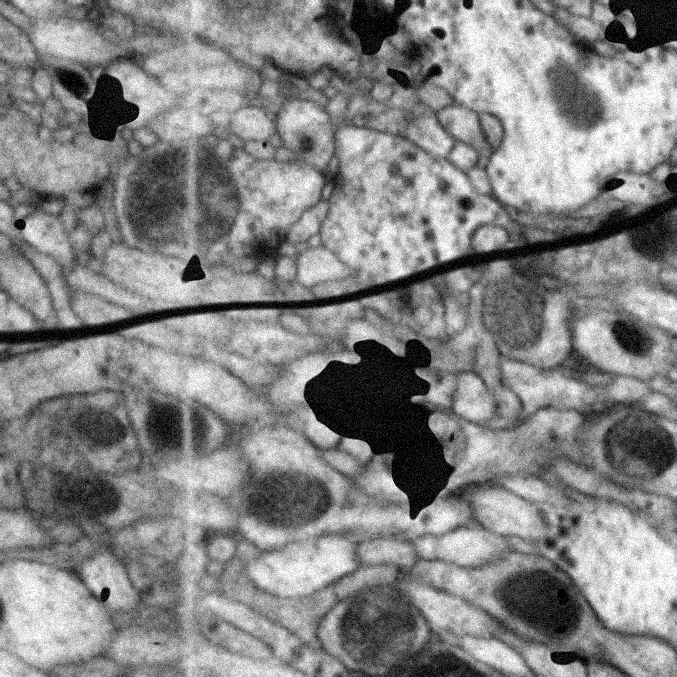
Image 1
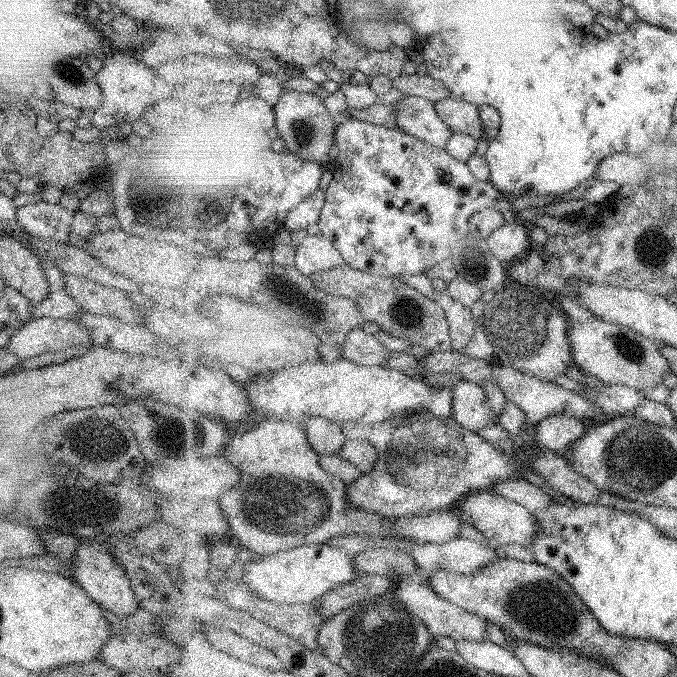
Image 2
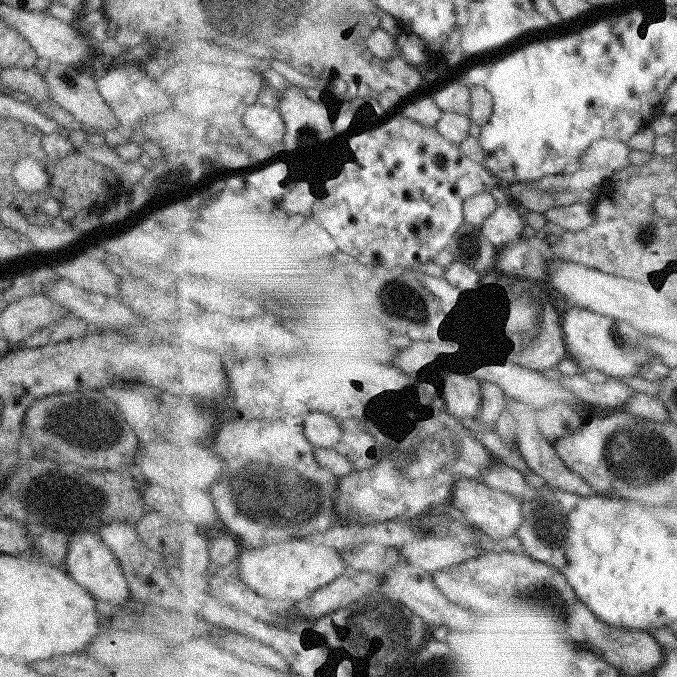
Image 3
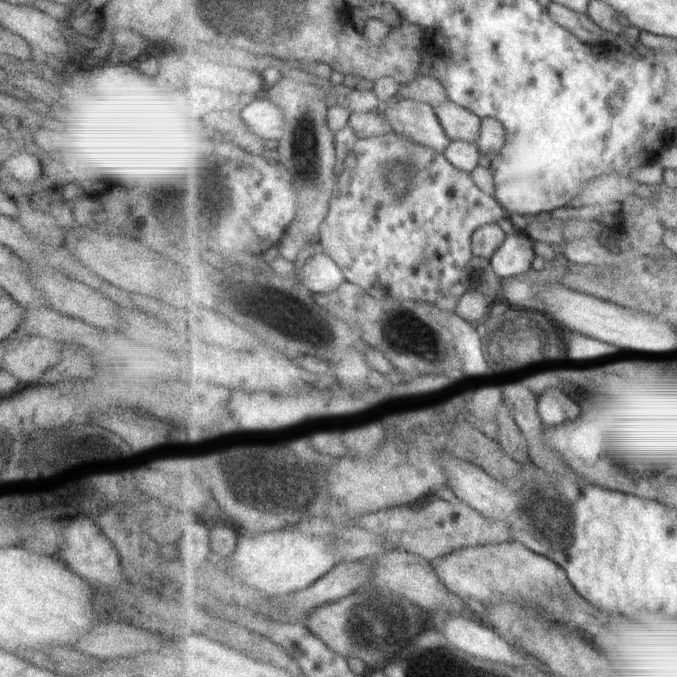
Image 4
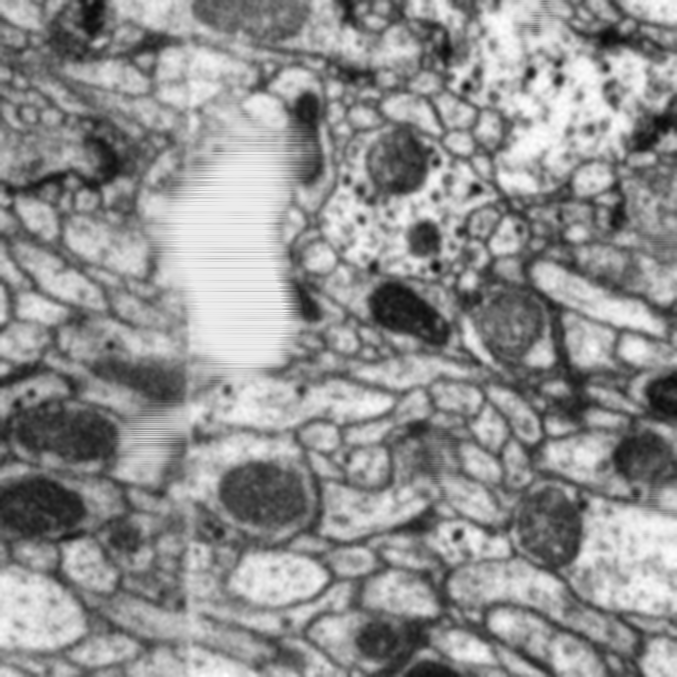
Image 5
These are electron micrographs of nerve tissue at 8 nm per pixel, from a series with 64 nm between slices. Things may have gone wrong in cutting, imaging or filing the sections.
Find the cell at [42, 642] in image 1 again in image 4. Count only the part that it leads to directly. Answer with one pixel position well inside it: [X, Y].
[26, 602]

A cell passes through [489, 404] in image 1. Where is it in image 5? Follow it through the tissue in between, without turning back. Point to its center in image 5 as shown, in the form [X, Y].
[466, 399]

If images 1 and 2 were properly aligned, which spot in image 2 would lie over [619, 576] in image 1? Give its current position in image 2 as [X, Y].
[621, 584]

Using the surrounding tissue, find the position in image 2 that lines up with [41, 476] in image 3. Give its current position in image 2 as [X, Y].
[45, 486]

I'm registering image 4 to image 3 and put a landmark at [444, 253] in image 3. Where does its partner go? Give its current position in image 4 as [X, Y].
[453, 286]

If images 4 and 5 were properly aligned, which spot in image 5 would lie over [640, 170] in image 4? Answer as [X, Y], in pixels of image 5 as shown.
[637, 154]

